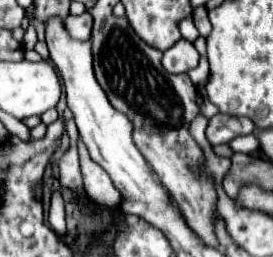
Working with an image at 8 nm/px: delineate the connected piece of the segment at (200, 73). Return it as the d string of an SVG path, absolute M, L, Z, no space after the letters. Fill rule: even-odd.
M201 56L199 66L197 66L197 68L193 68L193 70L189 70L189 78L195 82L195 86L197 86L197 90L199 90L199 92L205 88L207 76L209 76L209 64L207 64L207 58L205 58L205 56Z

